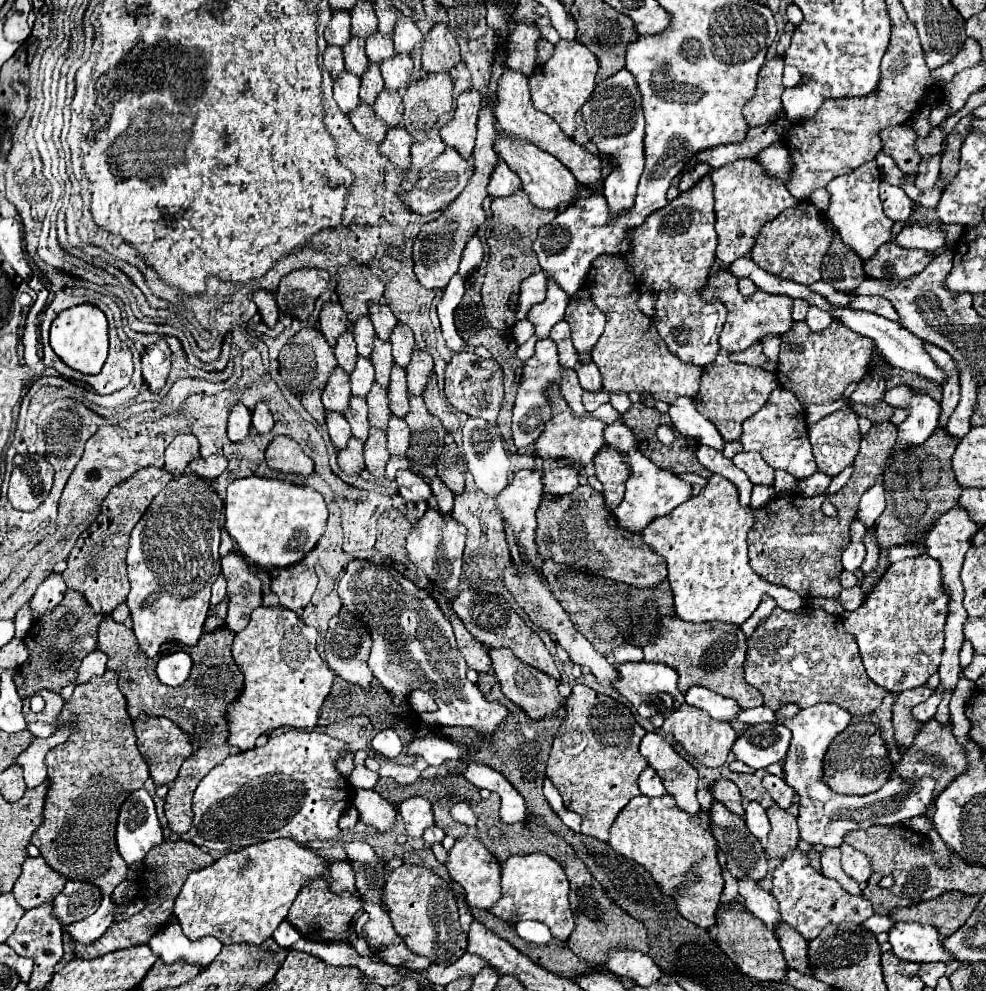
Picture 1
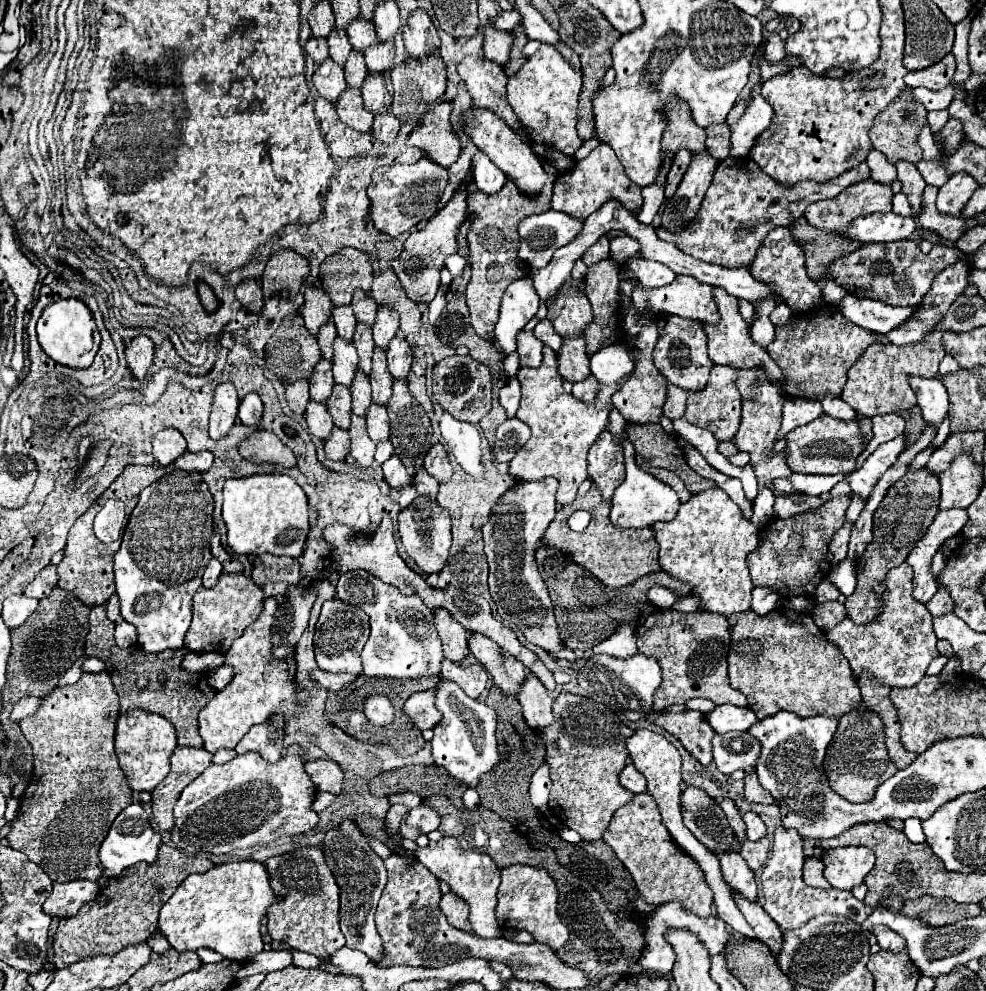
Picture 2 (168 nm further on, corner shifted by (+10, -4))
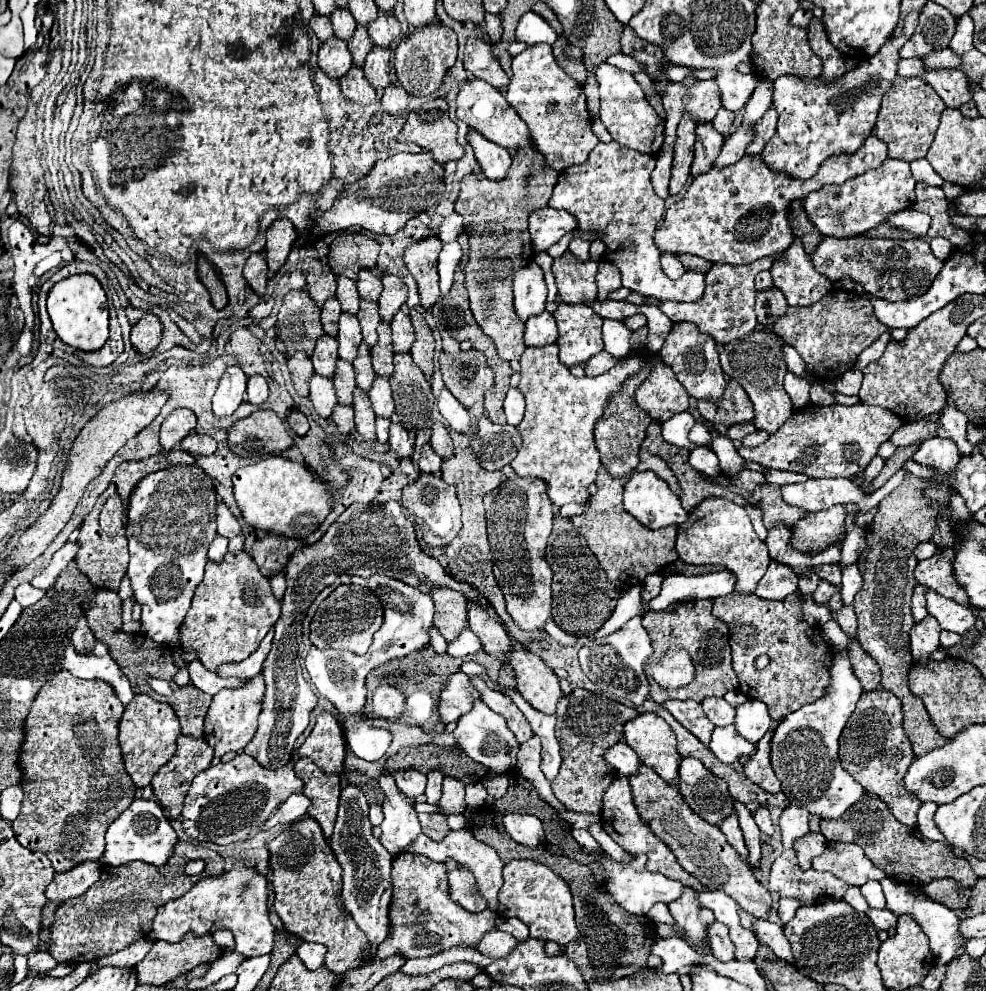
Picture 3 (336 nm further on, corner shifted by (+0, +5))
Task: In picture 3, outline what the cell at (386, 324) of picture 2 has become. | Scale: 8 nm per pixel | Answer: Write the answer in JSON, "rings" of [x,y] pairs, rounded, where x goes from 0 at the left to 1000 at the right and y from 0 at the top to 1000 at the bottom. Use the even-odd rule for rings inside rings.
{"rings":[[[388,276],[386,285],[388,285],[388,295],[384,301],[384,319],[390,325],[397,325],[397,319],[401,319],[401,315],[413,303],[413,291],[411,291],[409,283],[399,276]]]}

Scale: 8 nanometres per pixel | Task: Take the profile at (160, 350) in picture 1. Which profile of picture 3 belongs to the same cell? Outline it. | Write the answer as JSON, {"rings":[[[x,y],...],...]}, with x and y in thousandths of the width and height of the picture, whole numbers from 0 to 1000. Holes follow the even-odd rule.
{"rings":[[[145,317],[143,323],[133,331],[133,347],[141,357],[153,357],[163,345],[163,325],[157,317]]]}

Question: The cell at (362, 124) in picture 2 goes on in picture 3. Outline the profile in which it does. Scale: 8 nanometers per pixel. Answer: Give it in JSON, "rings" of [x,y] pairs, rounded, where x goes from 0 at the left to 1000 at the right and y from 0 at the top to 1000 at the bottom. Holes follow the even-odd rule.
{"rings":[[[358,67],[352,77],[344,79],[344,85],[346,85],[346,93],[356,101],[356,103],[362,103],[362,105],[380,105],[382,99],[380,99],[380,89],[372,83],[372,79],[368,77],[368,71],[366,67]]]}

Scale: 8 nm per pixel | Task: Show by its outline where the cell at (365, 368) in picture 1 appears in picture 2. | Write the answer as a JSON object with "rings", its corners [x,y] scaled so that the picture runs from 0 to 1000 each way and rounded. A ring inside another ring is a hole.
{"rings":[[[346,340],[338,346],[338,380],[342,388],[356,391],[356,384],[362,376],[362,354],[354,344],[346,344]]]}

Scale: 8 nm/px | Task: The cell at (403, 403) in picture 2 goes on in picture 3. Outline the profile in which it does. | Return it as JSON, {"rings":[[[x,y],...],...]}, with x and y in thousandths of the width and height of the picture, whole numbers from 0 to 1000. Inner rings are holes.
{"rings":[[[401,357],[401,373],[395,381],[401,418],[399,424],[405,424],[413,434],[437,432],[437,412],[441,410],[441,400],[429,375],[421,369],[415,357]]]}

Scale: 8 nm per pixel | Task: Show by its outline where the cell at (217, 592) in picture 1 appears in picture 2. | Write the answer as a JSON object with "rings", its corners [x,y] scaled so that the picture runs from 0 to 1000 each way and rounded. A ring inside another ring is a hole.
{"rings":[[[214,564],[206,578],[206,592],[218,592],[222,580],[224,580],[224,568],[220,564]]]}

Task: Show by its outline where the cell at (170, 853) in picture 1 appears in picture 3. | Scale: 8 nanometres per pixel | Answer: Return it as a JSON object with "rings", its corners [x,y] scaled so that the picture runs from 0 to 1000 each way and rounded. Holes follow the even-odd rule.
{"rings":[[[182,850],[173,868],[165,876],[141,870],[125,872],[119,876],[102,874],[100,888],[84,904],[72,906],[58,916],[56,928],[52,932],[50,963],[58,971],[94,971],[129,957],[137,949],[149,947],[161,914],[184,906],[204,886],[224,884],[228,880],[226,874],[228,868],[220,860],[194,850]],[[194,868],[206,868],[208,878],[200,884],[190,884],[188,872]]]}

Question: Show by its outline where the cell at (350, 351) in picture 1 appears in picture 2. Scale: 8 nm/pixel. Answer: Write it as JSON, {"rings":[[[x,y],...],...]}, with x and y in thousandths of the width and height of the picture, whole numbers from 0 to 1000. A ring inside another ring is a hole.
{"rings":[[[334,324],[332,328],[328,328],[324,332],[324,338],[322,338],[322,344],[324,344],[324,350],[326,350],[326,358],[330,362],[338,362],[338,344],[342,340],[342,332],[338,328],[338,324]]]}

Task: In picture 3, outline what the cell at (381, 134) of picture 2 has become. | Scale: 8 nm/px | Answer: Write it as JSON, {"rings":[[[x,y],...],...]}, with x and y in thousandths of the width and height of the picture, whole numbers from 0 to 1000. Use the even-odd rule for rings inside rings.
{"rings":[[[403,83],[395,85],[386,97],[386,105],[388,109],[397,115],[397,117],[407,117],[413,111],[413,103],[415,103],[415,95],[411,93],[411,89]]]}

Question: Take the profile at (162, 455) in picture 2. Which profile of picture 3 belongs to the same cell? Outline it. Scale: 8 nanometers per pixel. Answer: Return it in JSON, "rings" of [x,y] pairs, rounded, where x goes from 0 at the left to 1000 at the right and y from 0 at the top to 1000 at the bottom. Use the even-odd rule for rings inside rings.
{"rings":[[[180,412],[163,428],[163,450],[167,454],[173,454],[196,434],[198,434],[198,418],[190,412]]]}

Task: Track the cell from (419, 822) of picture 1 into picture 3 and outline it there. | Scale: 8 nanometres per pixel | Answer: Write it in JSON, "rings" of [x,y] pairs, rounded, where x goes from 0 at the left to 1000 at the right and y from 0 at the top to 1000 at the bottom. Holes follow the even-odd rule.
{"rings":[[[413,775],[413,777],[405,777],[405,779],[397,779],[397,783],[403,789],[403,795],[417,807],[421,807],[423,803],[427,803],[431,799],[431,781],[421,777],[421,775]]]}

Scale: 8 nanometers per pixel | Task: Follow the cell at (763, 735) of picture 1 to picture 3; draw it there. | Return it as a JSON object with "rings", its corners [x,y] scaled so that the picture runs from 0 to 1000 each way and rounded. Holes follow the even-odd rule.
{"rings":[[[745,733],[725,735],[723,737],[723,743],[721,743],[721,749],[719,749],[719,755],[735,771],[745,769],[754,761],[758,761],[758,763],[764,763],[766,761],[766,753],[760,747],[756,747],[745,737]]]}

